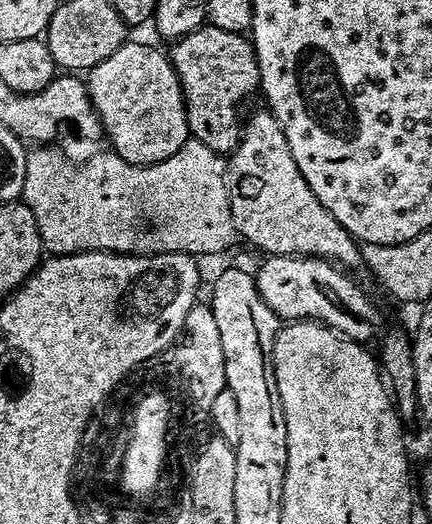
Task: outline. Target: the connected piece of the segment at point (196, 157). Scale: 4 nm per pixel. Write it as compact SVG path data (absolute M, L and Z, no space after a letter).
M191 138L177 152L170 154L170 158L157 164L131 164L111 150L96 152L89 160L75 164L74 161L67 160L56 149L56 146L33 147L29 151L26 162L26 182L24 183L22 202L30 210L30 214L34 214L34 222L38 226L41 245L53 256L69 256L75 252L122 252L130 256L155 256L158 252L197 254L196 252L204 252L207 248L232 248L238 244L238 233L234 226L232 207L228 197L225 157L221 153L210 150L210 146Z

